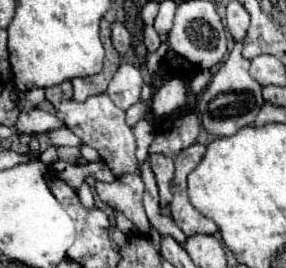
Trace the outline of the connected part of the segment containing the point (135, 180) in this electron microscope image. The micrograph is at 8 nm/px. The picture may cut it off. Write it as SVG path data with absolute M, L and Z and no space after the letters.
M126 174L120 176L112 184L96 182L96 192L102 202L110 204L114 210L122 212L128 220L132 220L138 228L140 234L148 234L148 218L142 206L142 192L144 192L144 182L140 180L138 174Z

